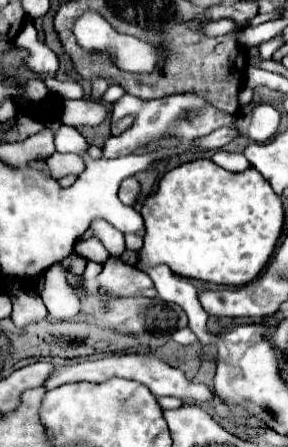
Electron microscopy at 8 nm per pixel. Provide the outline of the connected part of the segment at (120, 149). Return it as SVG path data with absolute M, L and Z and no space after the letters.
M174 94L174 96L166 96L162 100L140 100L134 96L122 96L112 106L111 123L130 114L134 116L134 124L126 132L122 132L120 136L112 136L104 142L102 158L118 158L118 156L132 154L138 146L146 146L162 136L168 136L168 134L178 136L184 142L192 142L194 138L202 138L222 126L234 126L234 122L236 122L234 114L226 114L226 112L212 108L208 102L204 102L196 94Z

